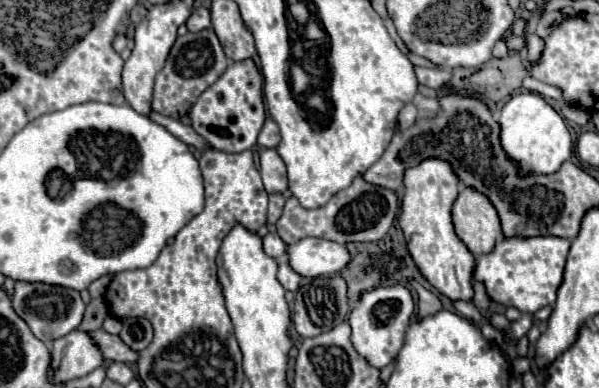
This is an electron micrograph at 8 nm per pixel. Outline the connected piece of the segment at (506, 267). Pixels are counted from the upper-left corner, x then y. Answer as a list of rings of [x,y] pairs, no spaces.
[[[561,237],[501,239],[491,253],[479,257],[475,277],[485,283],[487,293],[495,303],[517,307],[521,313],[535,313],[541,307],[555,303],[557,289],[563,283],[569,247],[571,241]]]

